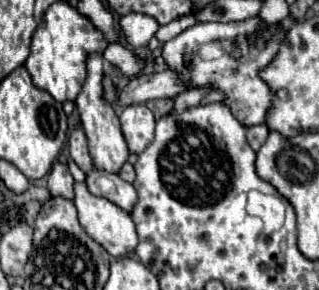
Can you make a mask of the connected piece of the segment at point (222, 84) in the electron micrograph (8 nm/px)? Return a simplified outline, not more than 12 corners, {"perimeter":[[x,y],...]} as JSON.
{"perimeter":[[258,16],[200,22],[162,48],[186,88],[220,90],[234,118],[266,124],[260,72],[286,30]]}

